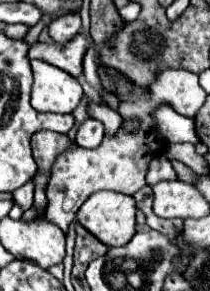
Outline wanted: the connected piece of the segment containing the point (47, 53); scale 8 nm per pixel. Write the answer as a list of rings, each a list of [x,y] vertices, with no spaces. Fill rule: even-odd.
[[[79,33],[77,37],[73,37],[67,45],[59,47],[55,43],[45,45],[45,43],[35,43],[33,47],[29,47],[29,57],[31,59],[43,59],[63,71],[67,71],[69,75],[77,77],[83,71],[83,55],[89,47],[89,41],[83,33]]]

